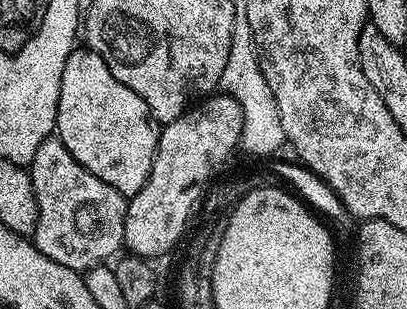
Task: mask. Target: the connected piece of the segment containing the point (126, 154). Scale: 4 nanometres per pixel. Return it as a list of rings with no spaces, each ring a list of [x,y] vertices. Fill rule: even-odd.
[[[77,46],[65,62],[65,74],[61,74],[55,132],[69,154],[73,154],[89,174],[130,198],[139,193],[149,178],[160,129],[151,119],[145,102],[137,98],[125,82],[113,78],[113,70],[105,66],[105,58],[91,48]]]

